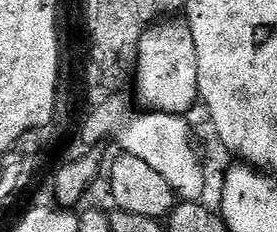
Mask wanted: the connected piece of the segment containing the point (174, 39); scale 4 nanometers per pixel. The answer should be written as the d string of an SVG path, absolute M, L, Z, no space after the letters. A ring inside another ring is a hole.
M179 17L155 21L139 38L139 59L133 72L135 95L146 110L161 115L188 114L194 103L200 102L197 85L197 45L193 45L193 29Z

